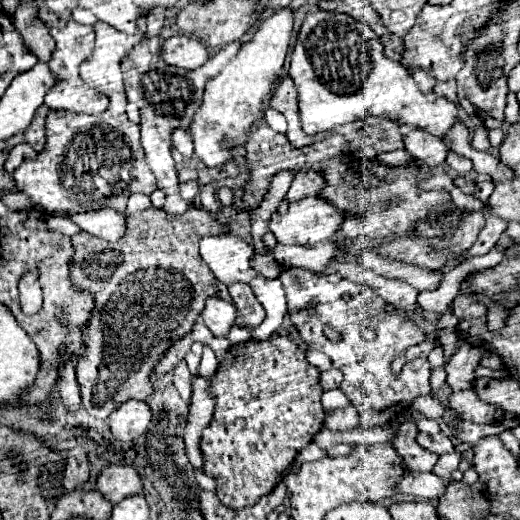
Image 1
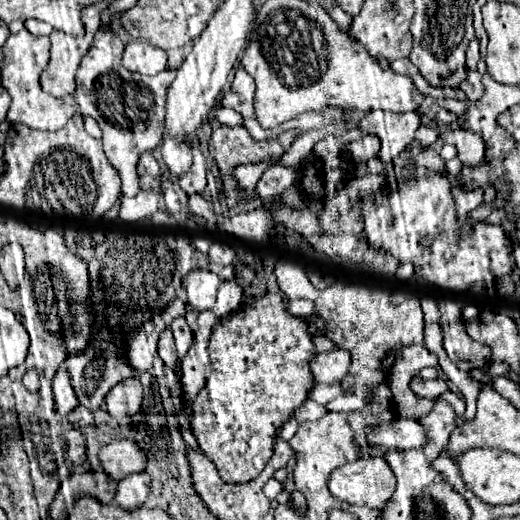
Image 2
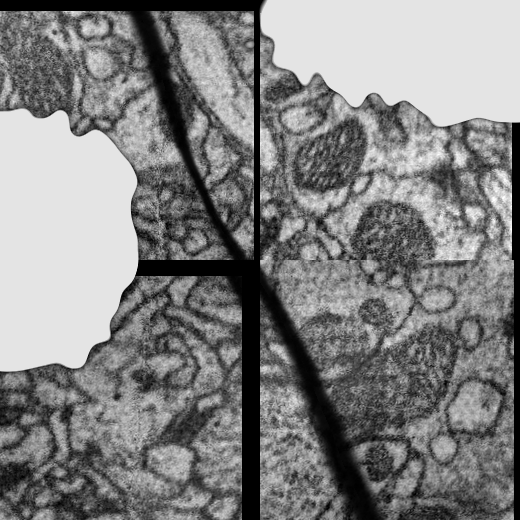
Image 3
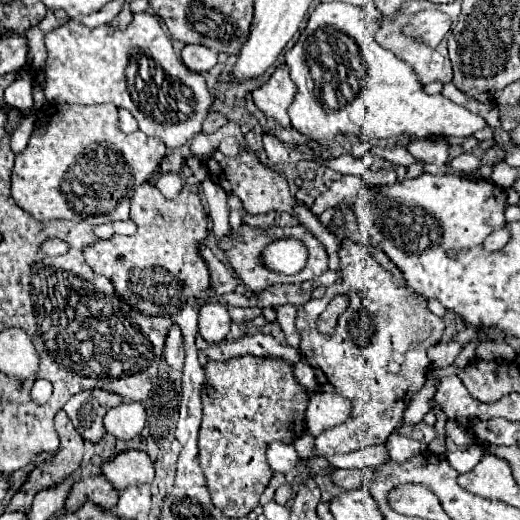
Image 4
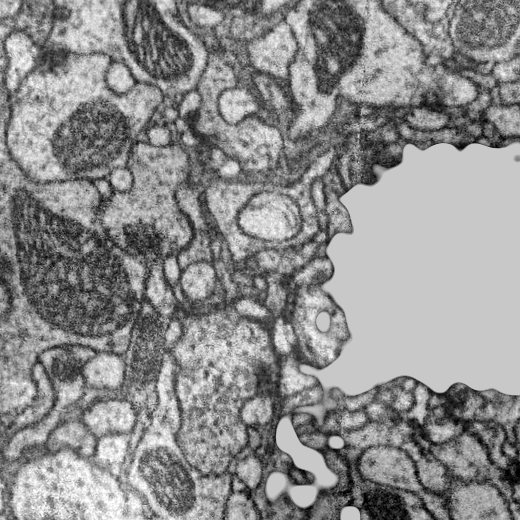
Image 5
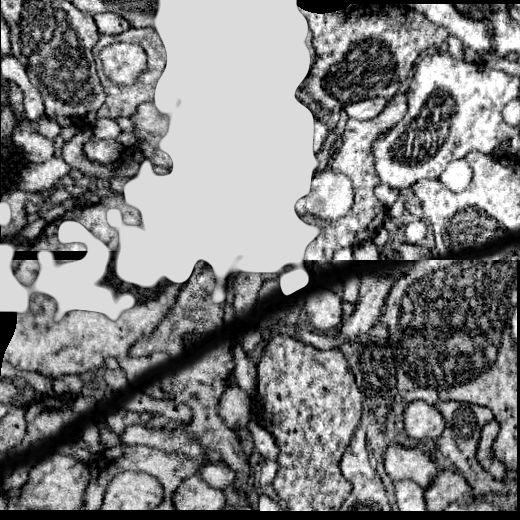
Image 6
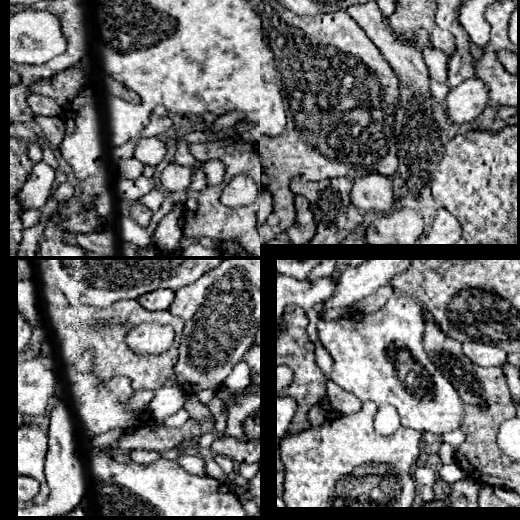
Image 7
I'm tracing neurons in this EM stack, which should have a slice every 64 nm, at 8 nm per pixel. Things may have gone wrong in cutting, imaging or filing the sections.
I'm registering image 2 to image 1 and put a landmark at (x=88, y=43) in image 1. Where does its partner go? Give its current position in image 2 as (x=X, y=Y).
(x=44, y=52)

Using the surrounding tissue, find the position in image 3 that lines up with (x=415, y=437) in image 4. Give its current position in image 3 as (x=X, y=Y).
(x=76, y=486)

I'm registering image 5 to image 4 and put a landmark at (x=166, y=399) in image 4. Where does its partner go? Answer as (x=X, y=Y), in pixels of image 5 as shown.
(x=148, y=353)

